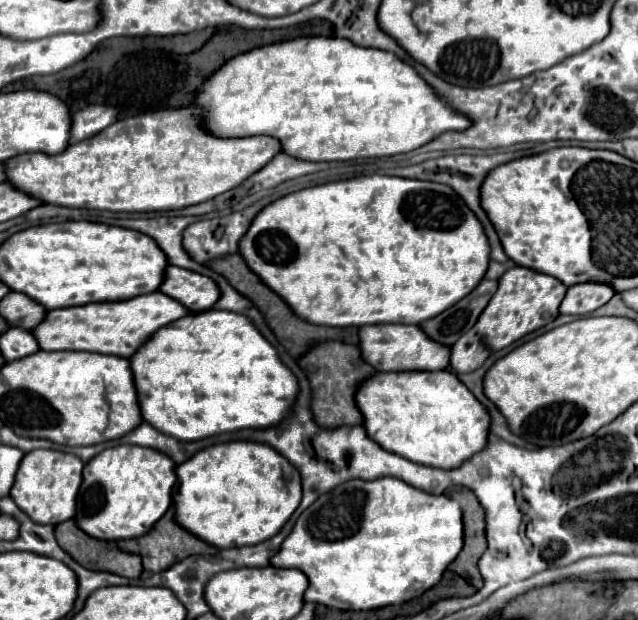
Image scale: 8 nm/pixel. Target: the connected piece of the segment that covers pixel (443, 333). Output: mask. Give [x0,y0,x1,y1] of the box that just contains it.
[421,279,497,345]

